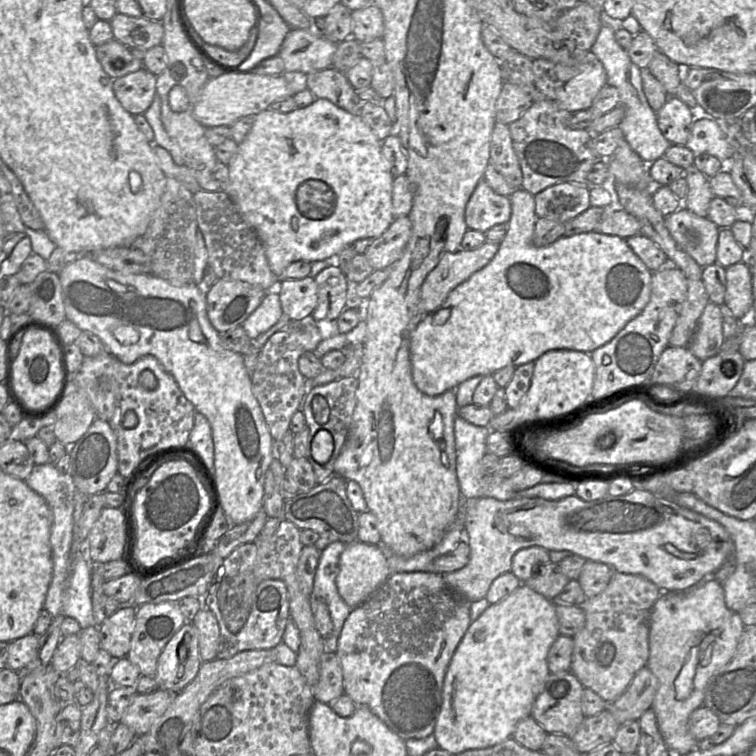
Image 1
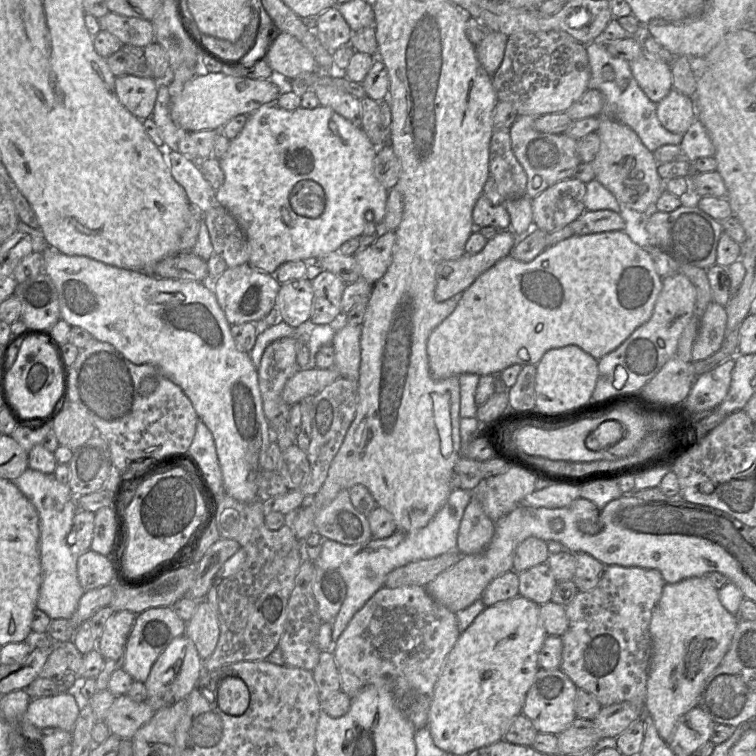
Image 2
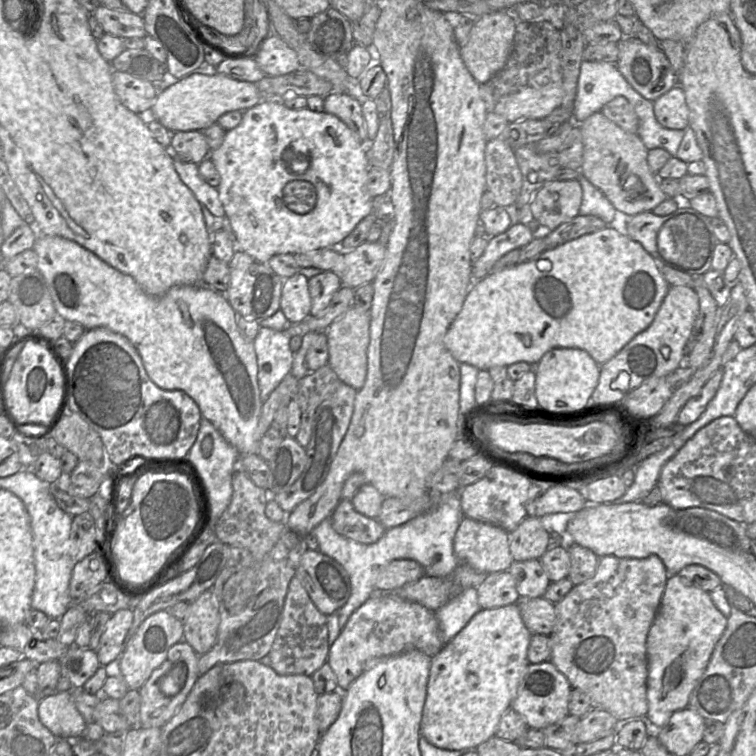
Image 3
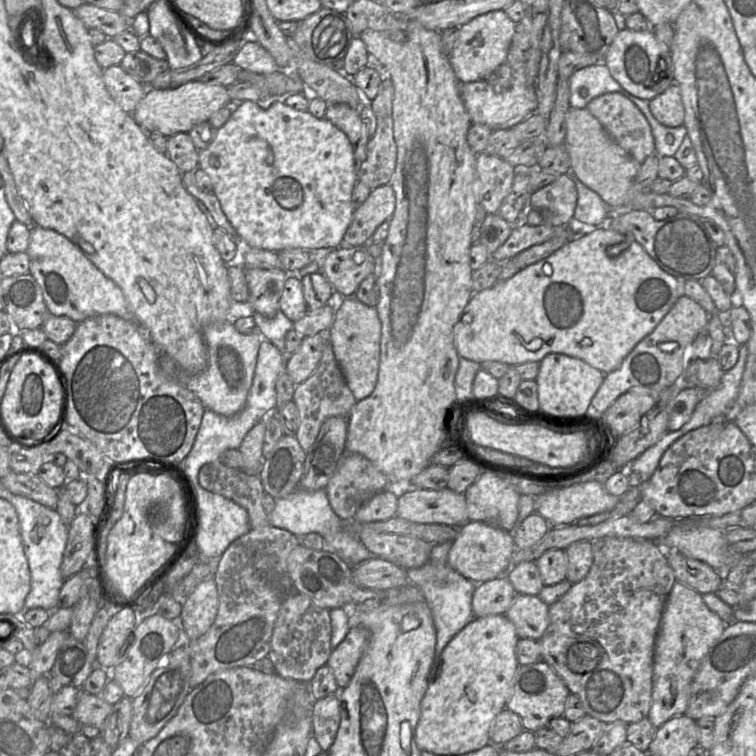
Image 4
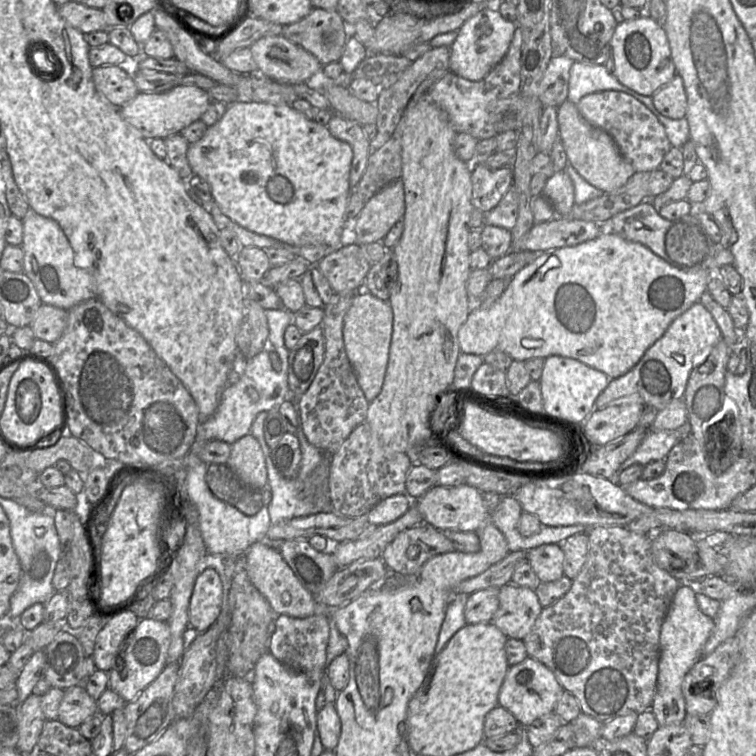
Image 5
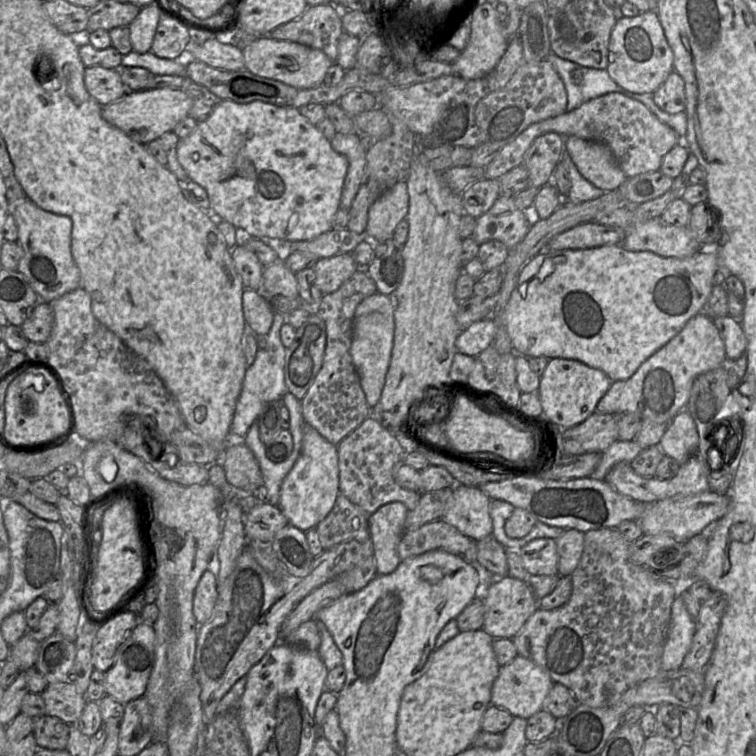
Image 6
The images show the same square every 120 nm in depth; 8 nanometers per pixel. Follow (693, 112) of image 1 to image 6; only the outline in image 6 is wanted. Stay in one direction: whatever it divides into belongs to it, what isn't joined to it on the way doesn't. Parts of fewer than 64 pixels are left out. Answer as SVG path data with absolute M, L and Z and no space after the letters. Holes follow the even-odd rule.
M673 71L666 81L653 93L655 104L663 111L676 114L685 111L687 99L685 81Z

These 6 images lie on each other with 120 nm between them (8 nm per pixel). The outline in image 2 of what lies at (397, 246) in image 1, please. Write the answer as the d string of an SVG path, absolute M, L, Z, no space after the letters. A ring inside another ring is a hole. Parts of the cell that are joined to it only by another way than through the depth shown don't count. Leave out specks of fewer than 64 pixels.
M382 231L379 238L363 250L353 255L360 268L361 279L375 284L386 273L393 256L396 243L395 231Z

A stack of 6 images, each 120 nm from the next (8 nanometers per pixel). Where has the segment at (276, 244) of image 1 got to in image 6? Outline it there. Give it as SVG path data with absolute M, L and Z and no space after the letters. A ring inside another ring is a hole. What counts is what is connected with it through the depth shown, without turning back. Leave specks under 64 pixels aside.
M219 100L216 102L208 118L199 122L194 131L187 137L179 139L177 144L177 159L190 180L202 186L209 197L211 212L220 216L224 221L234 225L241 236L245 237L271 237L288 241L313 240L319 235L332 229L332 221L340 208L344 180L349 167L348 159L333 150L328 140L316 125L311 124L296 107L278 106L263 101L250 103L237 103L232 100Z

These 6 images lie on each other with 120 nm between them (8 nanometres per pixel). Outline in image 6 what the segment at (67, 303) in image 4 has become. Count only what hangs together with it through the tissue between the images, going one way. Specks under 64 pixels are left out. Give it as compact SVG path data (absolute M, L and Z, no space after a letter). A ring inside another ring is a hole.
M28 197L11 206L18 228L18 243L24 255L17 270L39 296L40 301L49 303L62 295L81 287L81 275L71 251L72 220L65 215L54 214L38 207Z

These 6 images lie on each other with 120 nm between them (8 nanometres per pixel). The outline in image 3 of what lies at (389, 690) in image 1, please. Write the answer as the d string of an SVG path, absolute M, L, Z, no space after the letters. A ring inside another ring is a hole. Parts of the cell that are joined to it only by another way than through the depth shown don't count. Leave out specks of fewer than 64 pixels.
M375 591L373 595L351 615L345 627L341 630L341 633L336 639L336 641L329 647L327 662L337 677L337 686L338 686L337 690L346 691L348 687L352 684L352 682L356 680L372 662L378 659L388 658L391 656L404 653L406 651L410 651L410 650L419 650L425 653L426 655L428 655L429 657L434 658L436 655L439 654L439 652L444 647L439 623L438 623L435 612L425 608L424 606L416 602L403 600L397 597L396 595L388 594L388 593L381 593L381 592L391 592L391 591Z

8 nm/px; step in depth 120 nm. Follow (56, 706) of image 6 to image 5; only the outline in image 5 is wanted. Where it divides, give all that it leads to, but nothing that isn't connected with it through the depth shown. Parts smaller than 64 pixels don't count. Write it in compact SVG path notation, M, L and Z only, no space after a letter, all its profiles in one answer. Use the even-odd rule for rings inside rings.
M83 684L64 690L58 709L58 720L60 722L69 727L78 728L88 718L97 713L97 700L87 693Z

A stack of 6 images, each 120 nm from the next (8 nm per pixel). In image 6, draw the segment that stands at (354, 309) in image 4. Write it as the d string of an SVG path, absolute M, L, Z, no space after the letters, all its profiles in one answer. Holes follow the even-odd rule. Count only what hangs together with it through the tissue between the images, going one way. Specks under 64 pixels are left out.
M377 292L359 303L353 318L350 355L370 408L380 400L391 360L395 329L394 310L393 297Z

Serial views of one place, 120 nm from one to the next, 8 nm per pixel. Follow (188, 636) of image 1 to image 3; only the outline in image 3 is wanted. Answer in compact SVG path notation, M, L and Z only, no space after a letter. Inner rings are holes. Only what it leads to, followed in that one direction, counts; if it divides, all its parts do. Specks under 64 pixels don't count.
M184 640L174 644L169 649L165 661L151 673L148 680L138 690L140 711L136 726L144 728L164 726L184 703L198 677L197 653Z

